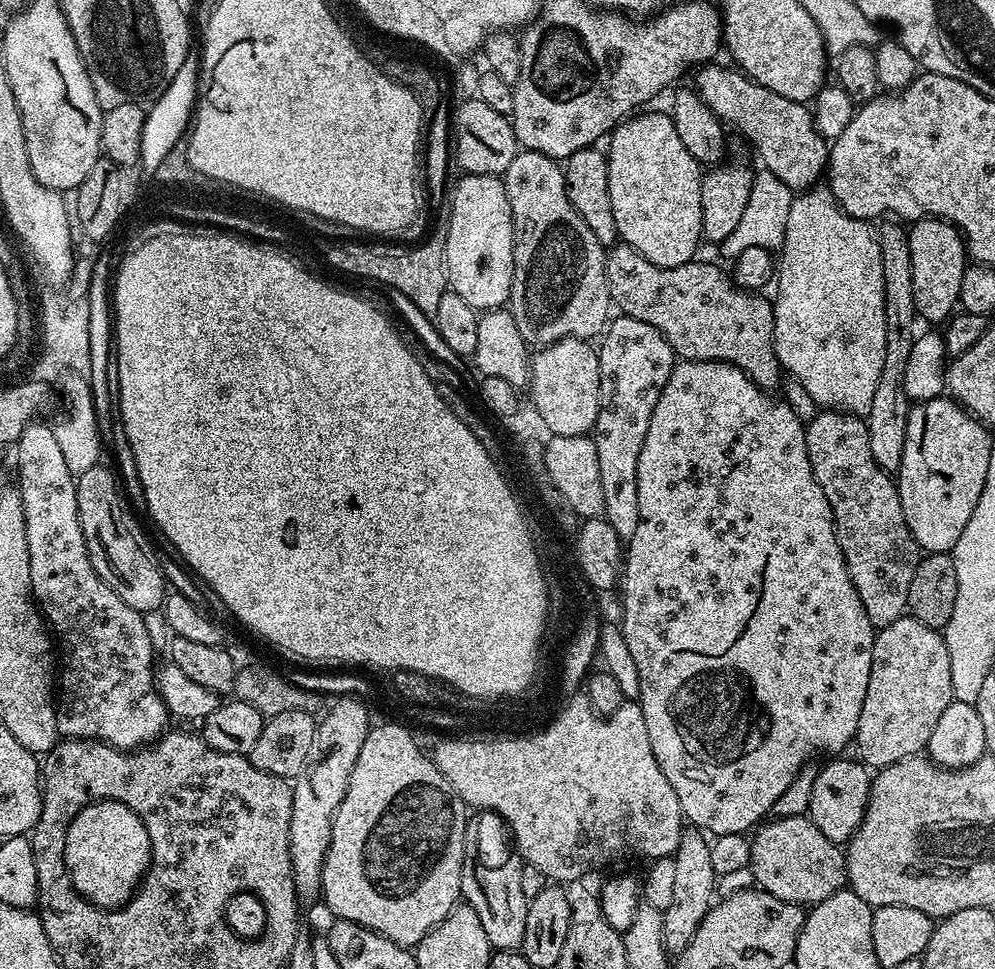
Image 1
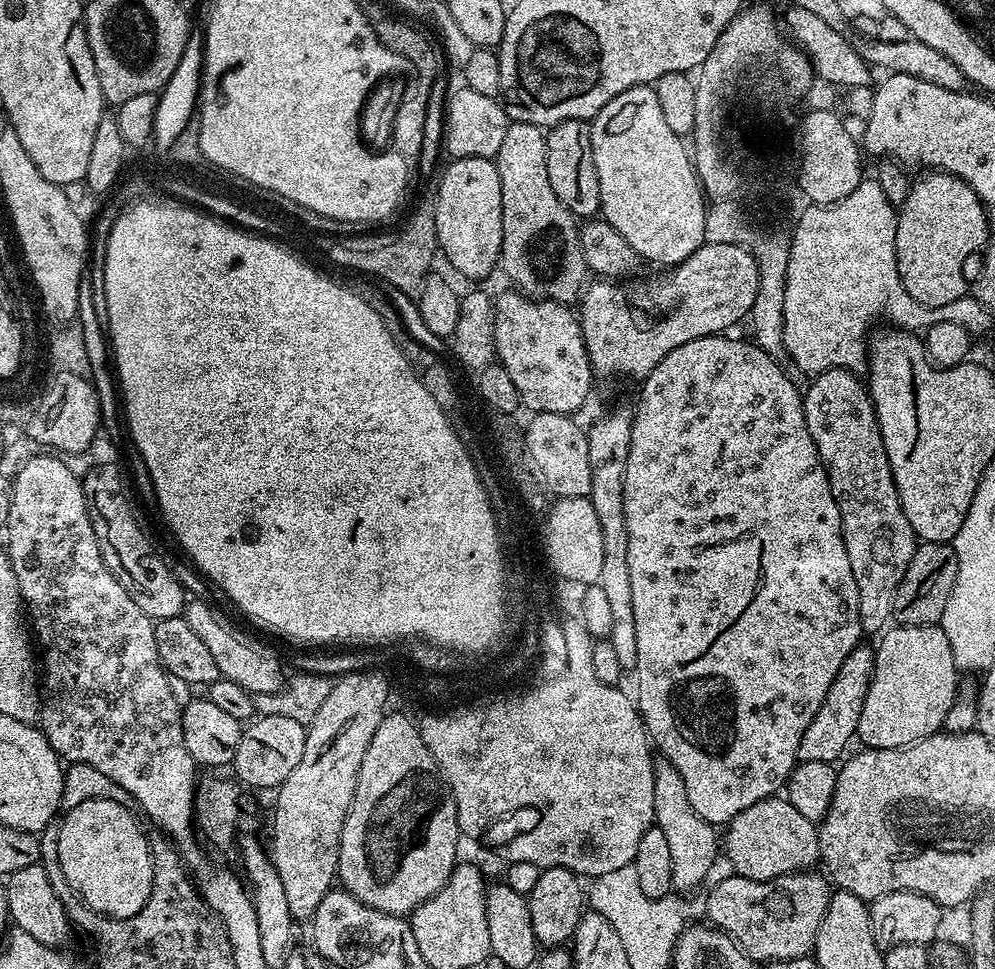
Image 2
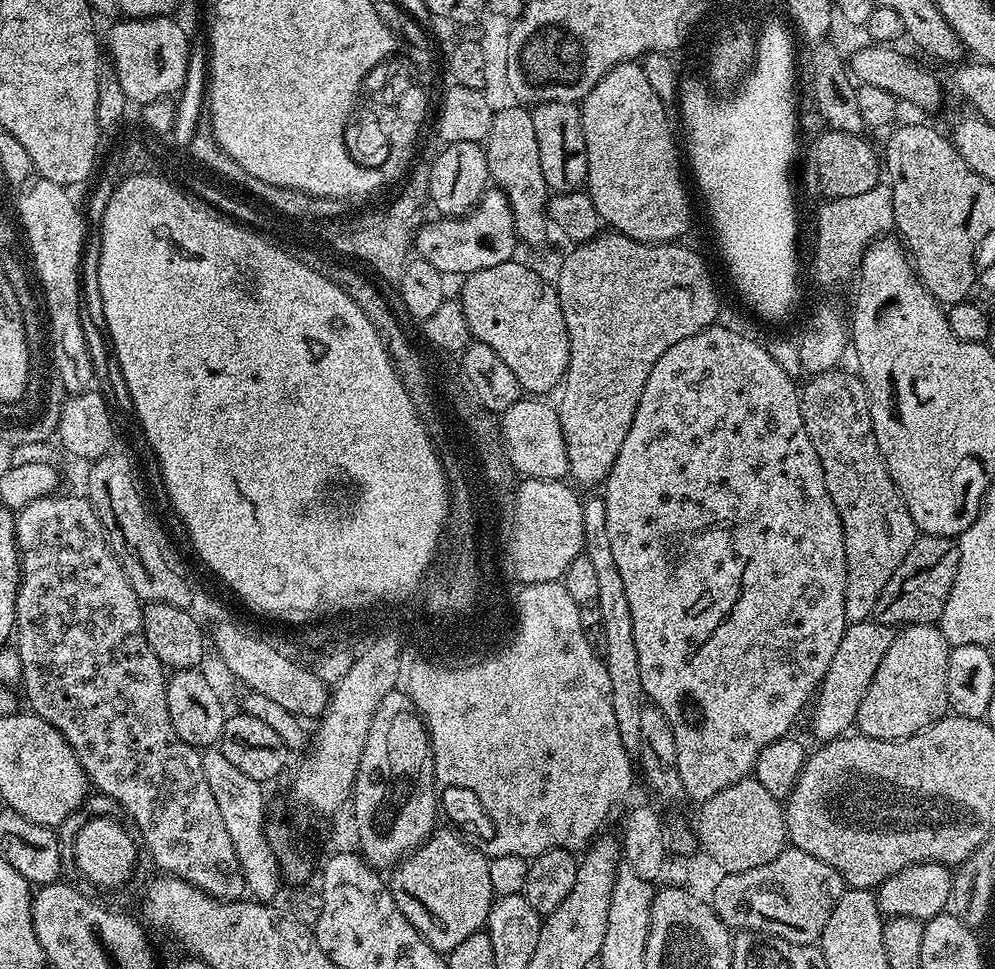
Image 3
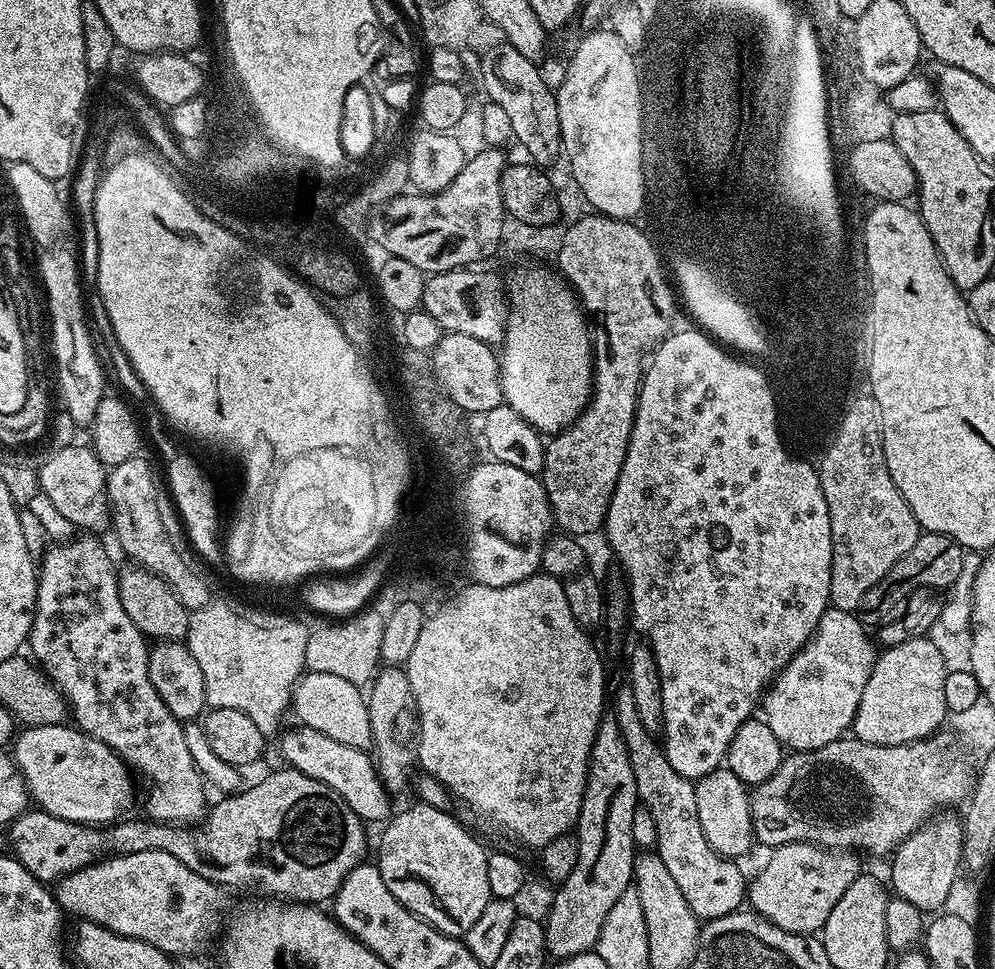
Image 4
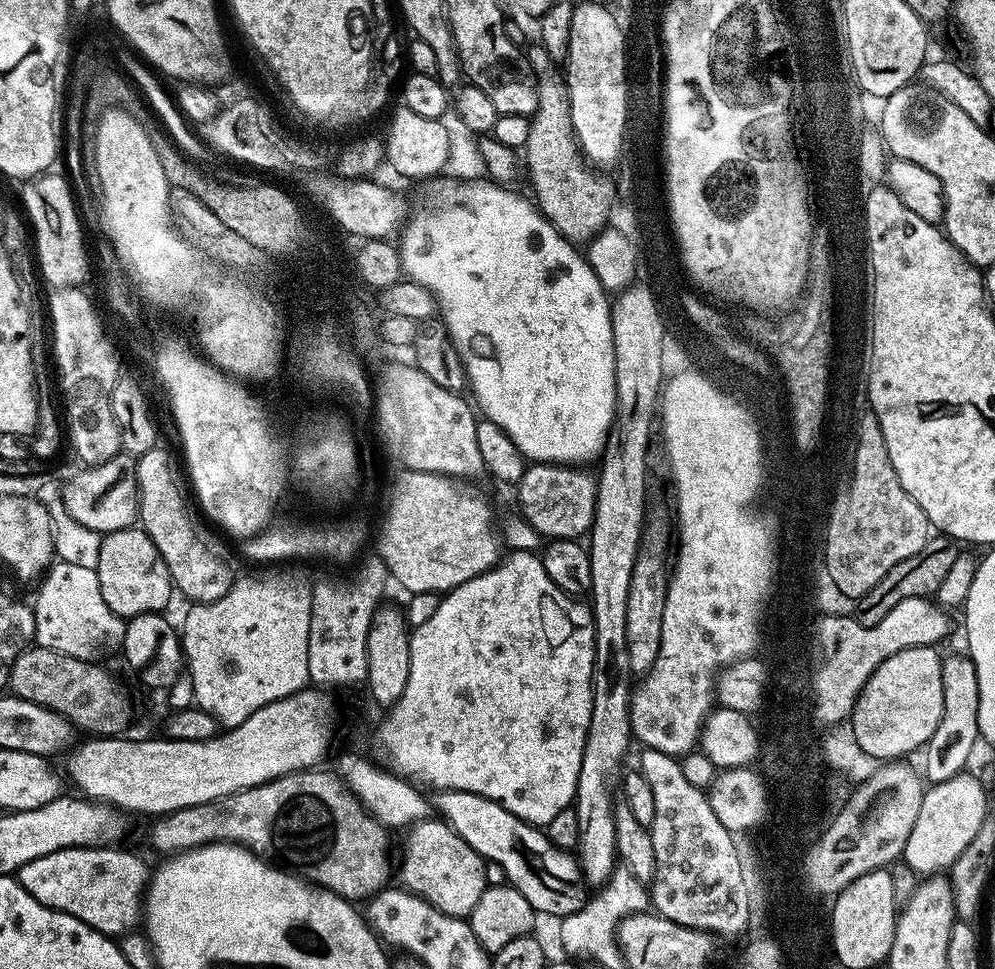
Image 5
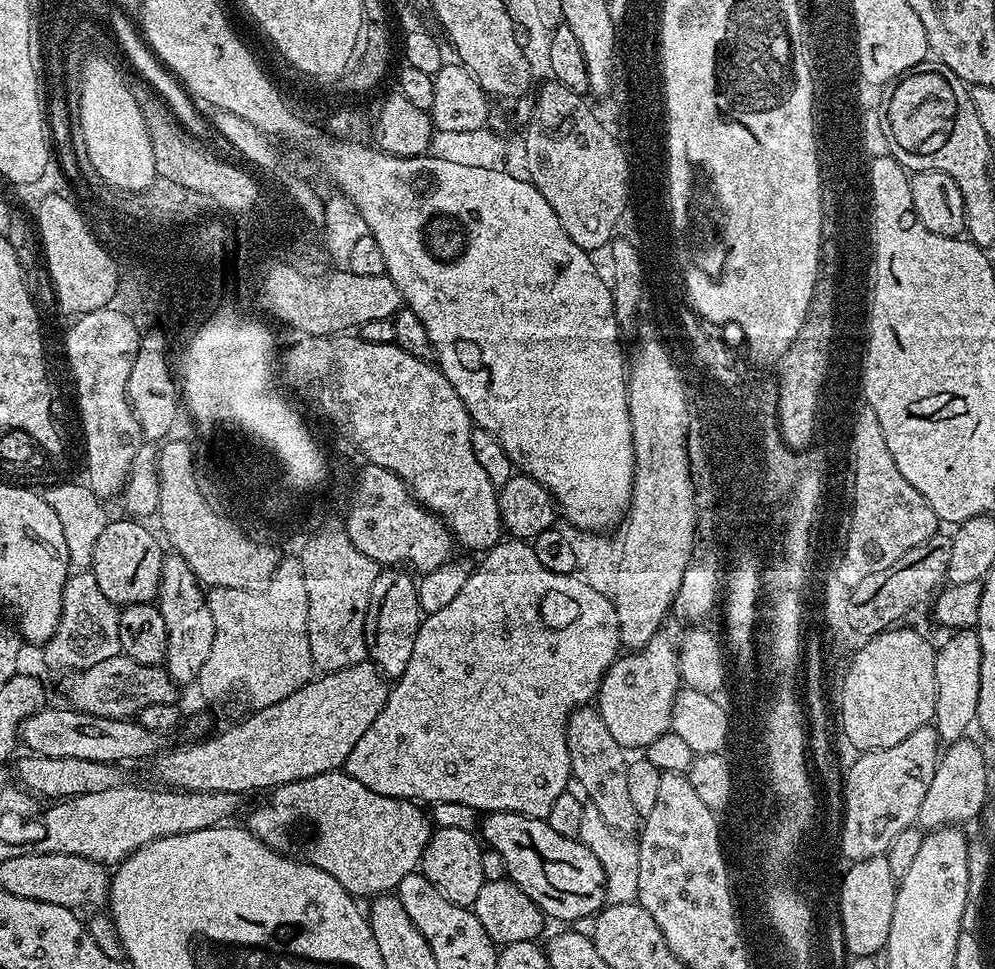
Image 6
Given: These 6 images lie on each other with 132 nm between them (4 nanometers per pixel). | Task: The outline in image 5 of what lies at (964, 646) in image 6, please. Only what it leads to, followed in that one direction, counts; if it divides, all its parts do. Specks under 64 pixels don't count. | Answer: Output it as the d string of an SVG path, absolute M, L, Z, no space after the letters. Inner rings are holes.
M966 654L960 656L945 655L942 660L942 722L938 722L938 730L928 739L922 749L924 768L922 776L929 785L946 782L946 778L954 778L965 771L968 759L972 756L972 747L978 744L978 674L974 670L974 662Z

